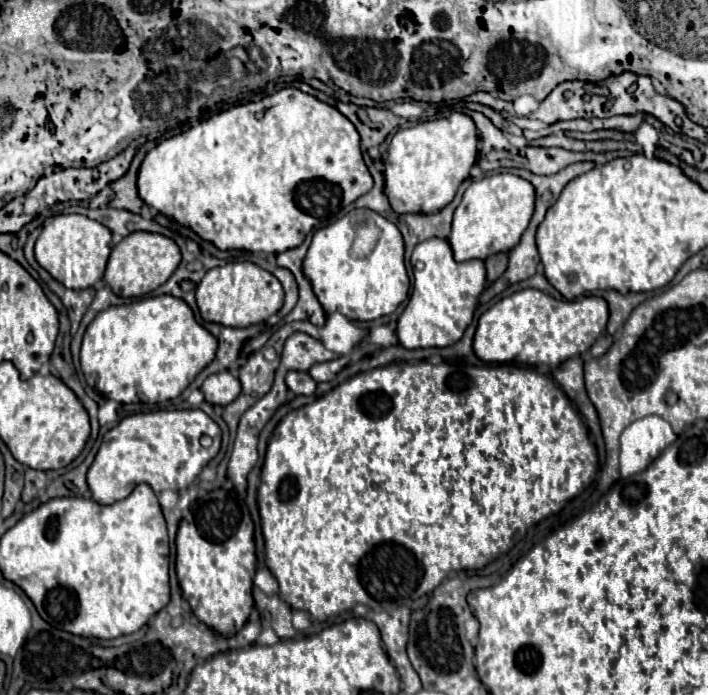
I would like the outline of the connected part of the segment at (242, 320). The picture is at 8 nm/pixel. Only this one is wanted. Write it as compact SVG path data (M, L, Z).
M234 262L206 272L196 290L196 302L204 320L232 328L246 328L276 314L282 308L284 290L276 276L272 276L268 270L252 262Z

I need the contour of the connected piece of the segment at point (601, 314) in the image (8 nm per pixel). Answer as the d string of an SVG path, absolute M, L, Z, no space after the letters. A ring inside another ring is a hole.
M524 288L520 292L514 292L512 296L498 300L480 316L474 334L474 354L484 362L520 360L526 364L542 362L542 364L556 366L568 356L586 352L596 342L596 338L606 330L606 322L608 322L608 304L604 298L582 296L576 300L556 300L536 288Z

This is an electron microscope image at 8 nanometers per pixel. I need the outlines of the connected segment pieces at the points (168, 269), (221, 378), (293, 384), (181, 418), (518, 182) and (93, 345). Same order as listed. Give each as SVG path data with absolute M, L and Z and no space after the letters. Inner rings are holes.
M132 232L114 246L106 266L104 280L114 290L114 294L124 298L138 298L164 284L178 268L180 260L180 248L172 238L154 232Z
M224 370L218 372L216 376L208 376L208 380L204 380L200 390L208 404L226 406L240 394L240 380L232 376L228 370Z
M288 372L286 384L294 394L304 394L310 396L316 390L316 382L308 372Z
M200 409L156 410L148 414L126 416L116 428L104 434L100 450L88 470L88 486L90 486L92 498L100 504L114 504L126 498L142 482L146 482L154 492L186 490L194 482L194 478L202 472L202 468L218 454L218 448L220 448L220 428L208 414L204 414ZM202 434L212 436L214 444L210 448L200 446Z
M498 172L478 182L472 182L466 188L462 202L454 212L452 234L448 238L454 250L454 260L466 262L472 258L486 258L498 252L510 252L518 244L522 232L526 230L532 212L534 188L532 184L528 184L528 180L514 174Z
M162 294L102 310L84 332L80 364L88 386L92 386L98 394L122 404L136 402L138 398L140 402L156 404L182 394L182 390L196 378L196 374L214 360L214 354L216 338L196 320L192 308L176 296Z

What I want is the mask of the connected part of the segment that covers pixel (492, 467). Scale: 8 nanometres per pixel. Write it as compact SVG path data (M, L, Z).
M392 362L388 366L380 366L374 368L370 372L360 372L352 378L348 378L346 382L342 382L340 386L336 386L334 390L330 390L328 394L316 398L314 402L292 410L290 414L286 414L282 418L282 422L276 426L274 434L272 434L272 442L268 440L268 448L266 448L268 456L264 458L264 466L262 466L262 476L260 476L260 488L258 488L258 508L260 508L260 518L262 518L262 534L266 528L266 564L272 570L272 574L276 576L278 584L280 584L280 598L294 610L306 610L310 612L312 620L326 620L328 616L340 614L344 610L352 610L358 604L364 604L372 610L384 610L384 608L398 608L398 604L408 604L410 600L418 600L426 594L430 594L444 578L448 572L452 570L478 570L484 568L488 562L496 560L498 556L506 554L518 540L522 540L526 536L526 530L534 524L538 524L540 520L548 518L550 514L556 514L564 508L564 504L568 500L572 500L574 496L578 496L584 488L588 488L598 472L598 452L596 446L590 442L588 438L588 428L582 422L582 416L578 412L578 408L574 406L574 402L564 394L564 390L552 380L552 376L548 374L538 374L530 368L520 368L520 366L474 366L474 364L464 364L464 362L442 362L442 364L428 364L428 362L416 362L416 364L408 364L408 362Z

